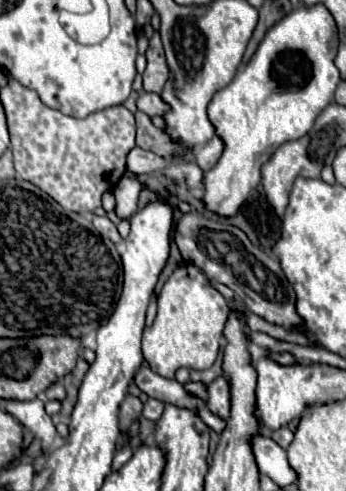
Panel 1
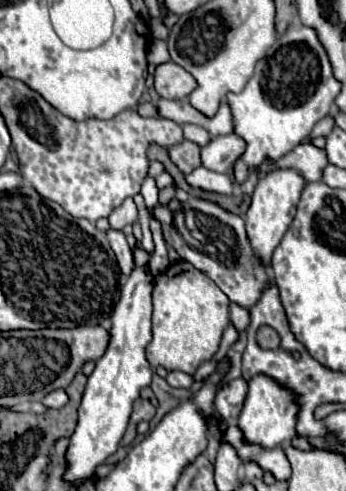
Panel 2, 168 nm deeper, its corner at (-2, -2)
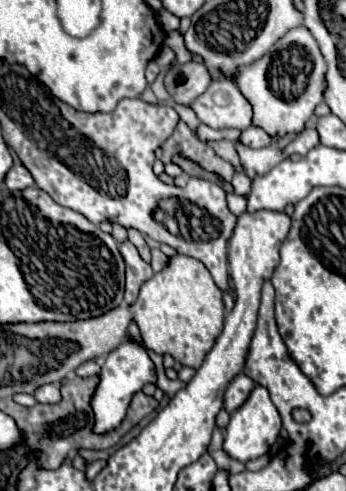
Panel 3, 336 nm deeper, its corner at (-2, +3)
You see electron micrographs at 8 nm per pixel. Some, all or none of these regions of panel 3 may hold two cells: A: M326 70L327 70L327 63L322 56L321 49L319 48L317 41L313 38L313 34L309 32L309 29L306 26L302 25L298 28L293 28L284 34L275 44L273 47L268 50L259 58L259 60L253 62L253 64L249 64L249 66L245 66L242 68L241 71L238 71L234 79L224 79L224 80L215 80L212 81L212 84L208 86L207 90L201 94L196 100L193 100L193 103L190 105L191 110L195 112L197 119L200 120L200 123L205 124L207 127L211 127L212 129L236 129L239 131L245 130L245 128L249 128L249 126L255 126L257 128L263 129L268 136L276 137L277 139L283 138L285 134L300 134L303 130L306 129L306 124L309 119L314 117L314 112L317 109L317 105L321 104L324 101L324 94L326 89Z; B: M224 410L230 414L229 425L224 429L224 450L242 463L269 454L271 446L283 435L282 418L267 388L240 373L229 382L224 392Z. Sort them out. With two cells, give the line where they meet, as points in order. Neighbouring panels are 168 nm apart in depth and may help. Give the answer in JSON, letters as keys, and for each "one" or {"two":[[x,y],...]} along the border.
{"A":{"two":[[234,79],[233,82],[238,91],[248,101],[251,108],[252,124]]},"B":{"two":[[256,384],[243,403],[230,414]]}}

